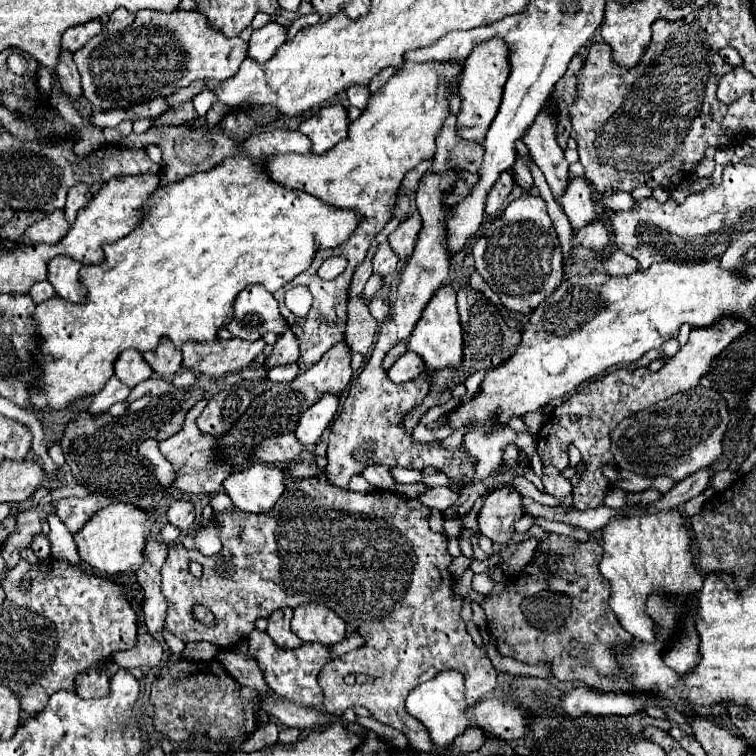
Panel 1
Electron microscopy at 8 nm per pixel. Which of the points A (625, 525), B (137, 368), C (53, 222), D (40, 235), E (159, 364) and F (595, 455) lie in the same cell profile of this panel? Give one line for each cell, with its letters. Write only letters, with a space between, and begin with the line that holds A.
A
B
C D
E
F

